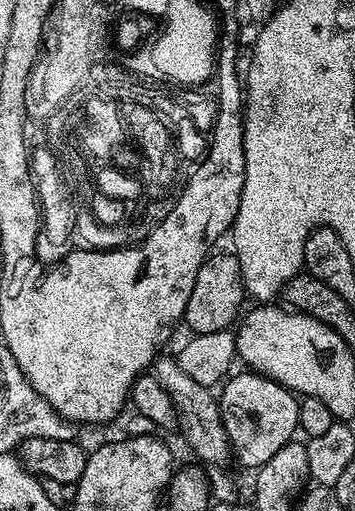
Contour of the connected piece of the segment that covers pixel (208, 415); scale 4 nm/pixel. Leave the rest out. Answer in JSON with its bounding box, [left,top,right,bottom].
[152,357,232,465]

